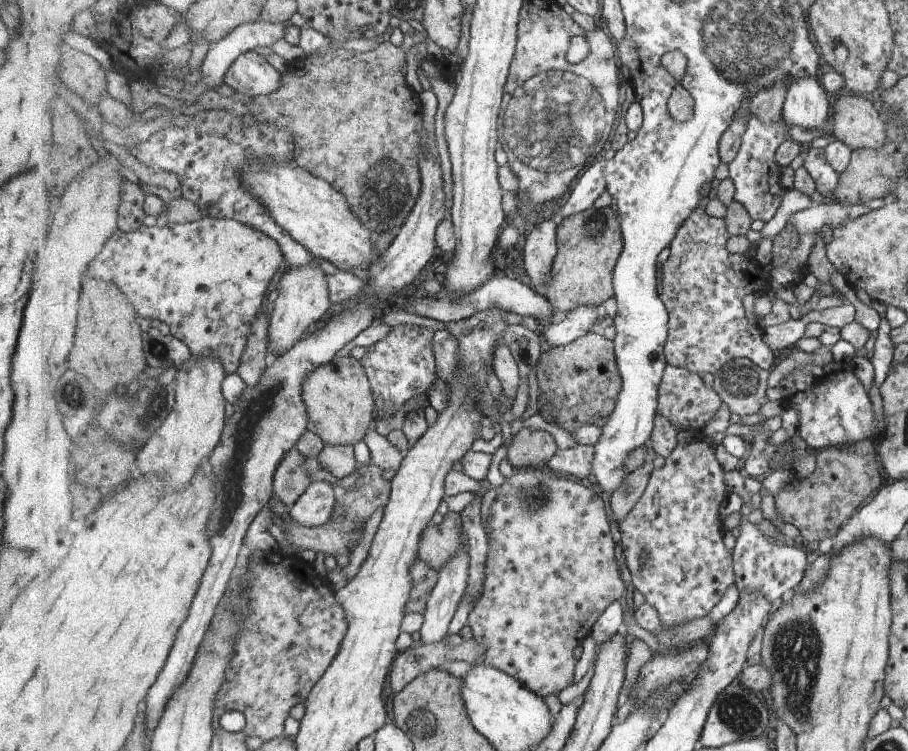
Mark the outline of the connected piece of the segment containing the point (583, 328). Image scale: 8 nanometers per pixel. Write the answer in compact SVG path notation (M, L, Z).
M583 306L561 316L554 325L541 330L546 348L565 347L579 337L585 336L595 326L595 322L602 318L602 315L601 306Z

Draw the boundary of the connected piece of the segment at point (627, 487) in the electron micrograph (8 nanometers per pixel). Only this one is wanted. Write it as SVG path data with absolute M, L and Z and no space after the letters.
M651 442L645 447L650 451L650 460L637 471L631 471L630 474L626 476L621 487L613 493L610 498L612 511L618 524L619 522L625 521L633 511L633 508L639 503L639 500L641 500L643 494L646 492L648 481L654 471L653 458L655 458L657 454L654 452Z

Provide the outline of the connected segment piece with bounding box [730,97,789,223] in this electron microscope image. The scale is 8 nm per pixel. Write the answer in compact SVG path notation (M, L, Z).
M748 97L740 107L741 112L737 112L739 118L746 116L748 130L743 136L739 155L730 165L730 178L736 187L735 200L745 206L753 221L760 220L767 223L777 214L786 192L781 186L781 168L777 163L776 155L781 144L784 144L788 138L789 126L785 120L763 123L755 115L749 115L752 110L751 102L752 98Z

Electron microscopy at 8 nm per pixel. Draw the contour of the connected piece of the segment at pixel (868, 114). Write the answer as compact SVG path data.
M859 95L841 97L834 105L833 113L833 137L843 141L849 149L879 149L886 140L885 122L883 114L877 111L869 100L859 98Z

